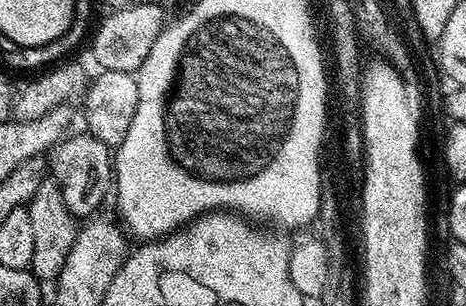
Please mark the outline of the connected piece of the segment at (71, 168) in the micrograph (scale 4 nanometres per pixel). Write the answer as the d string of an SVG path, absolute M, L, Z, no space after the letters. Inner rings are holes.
M80 132L72 133L54 147L53 155L49 162L49 170L56 182L59 183L61 192L65 196L65 204L69 212L76 219L87 220L91 213L106 200L107 194L113 190L113 150L112 147L101 144L91 134Z

